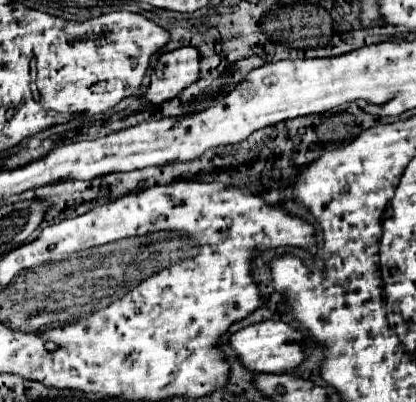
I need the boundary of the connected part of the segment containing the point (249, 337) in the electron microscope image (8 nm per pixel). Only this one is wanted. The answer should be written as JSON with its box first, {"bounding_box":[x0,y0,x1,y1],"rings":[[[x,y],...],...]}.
{"bounding_box":[230,321,304,373],"rings":[[[262,321],[234,333],[230,337],[230,347],[234,347],[240,361],[256,373],[284,373],[284,371],[294,371],[298,365],[304,363],[302,341],[304,341],[304,335],[294,327],[290,327],[288,323]]]}

